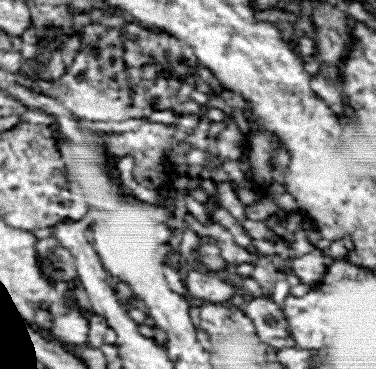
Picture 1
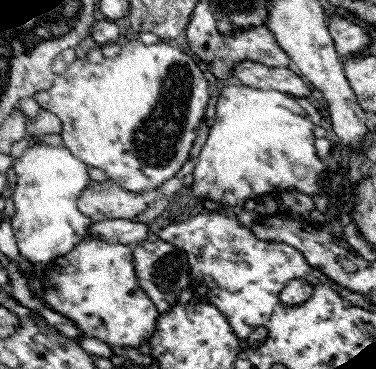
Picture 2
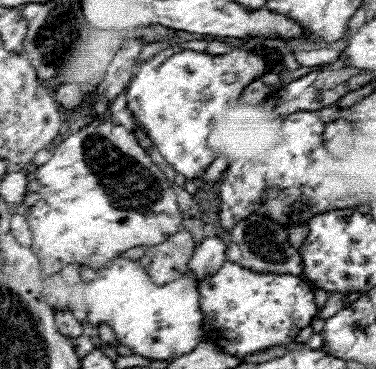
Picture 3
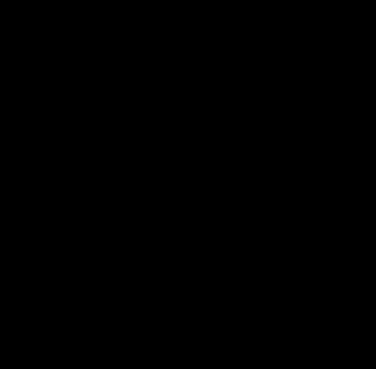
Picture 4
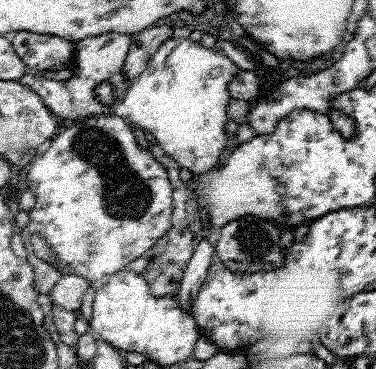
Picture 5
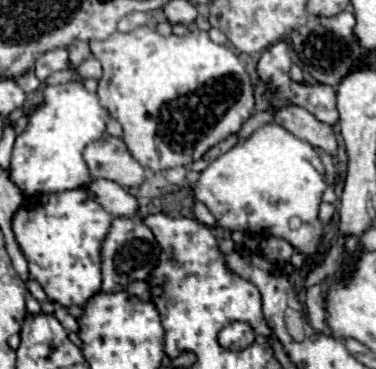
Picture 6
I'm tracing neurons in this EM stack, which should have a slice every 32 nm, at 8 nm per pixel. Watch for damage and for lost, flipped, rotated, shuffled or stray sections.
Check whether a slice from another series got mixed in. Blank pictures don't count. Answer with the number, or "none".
1

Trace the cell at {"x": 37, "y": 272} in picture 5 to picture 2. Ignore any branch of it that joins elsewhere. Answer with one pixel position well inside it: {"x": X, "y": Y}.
{"x": 143, "y": 121}

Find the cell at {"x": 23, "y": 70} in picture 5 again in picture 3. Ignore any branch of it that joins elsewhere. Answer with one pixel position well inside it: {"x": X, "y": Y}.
{"x": 13, "y": 25}

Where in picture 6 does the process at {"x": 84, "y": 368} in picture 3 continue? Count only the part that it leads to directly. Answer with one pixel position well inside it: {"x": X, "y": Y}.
{"x": 5, "y": 96}

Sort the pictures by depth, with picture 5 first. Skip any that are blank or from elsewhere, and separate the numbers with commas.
5, 2, 6, 3

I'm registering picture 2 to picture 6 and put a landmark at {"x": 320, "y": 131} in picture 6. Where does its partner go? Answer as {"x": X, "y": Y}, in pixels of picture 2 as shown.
{"x": 277, "y": 75}

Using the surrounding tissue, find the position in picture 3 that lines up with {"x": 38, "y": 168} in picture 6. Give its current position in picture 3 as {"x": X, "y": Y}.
{"x": 174, "y": 329}

